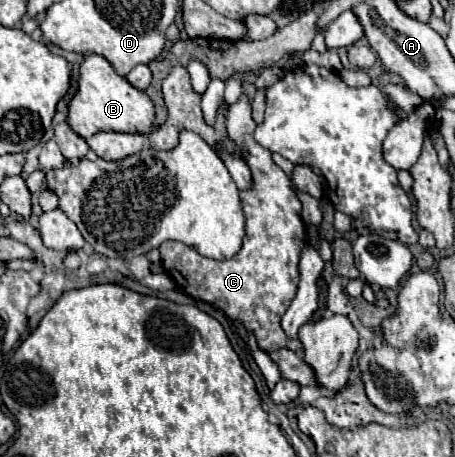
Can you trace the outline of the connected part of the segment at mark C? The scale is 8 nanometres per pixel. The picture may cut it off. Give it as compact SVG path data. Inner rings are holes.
M244 92L240 100L228 108L226 116L228 136L246 152L246 162L254 178L254 188L240 192L246 216L246 238L242 250L234 258L220 262L200 256L194 248L182 242L164 242L160 244L160 256L166 274L174 280L178 290L222 308L232 320L240 320L256 334L258 346L264 352L278 348L302 352L302 342L288 338L280 326L280 318L288 310L298 288L298 250L306 240L304 222L300 218L302 204L292 190L290 178L274 164L272 154L254 142L254 126L256 122L252 120L250 100Z

